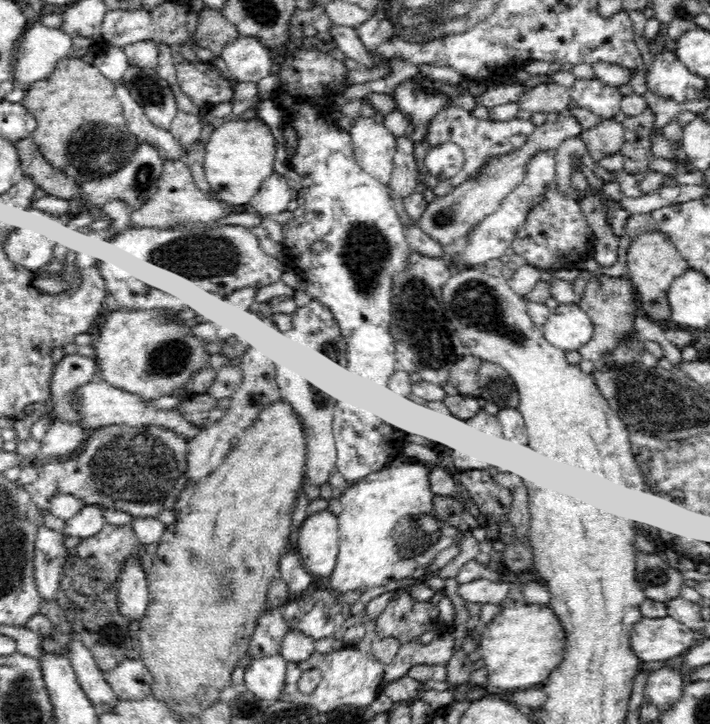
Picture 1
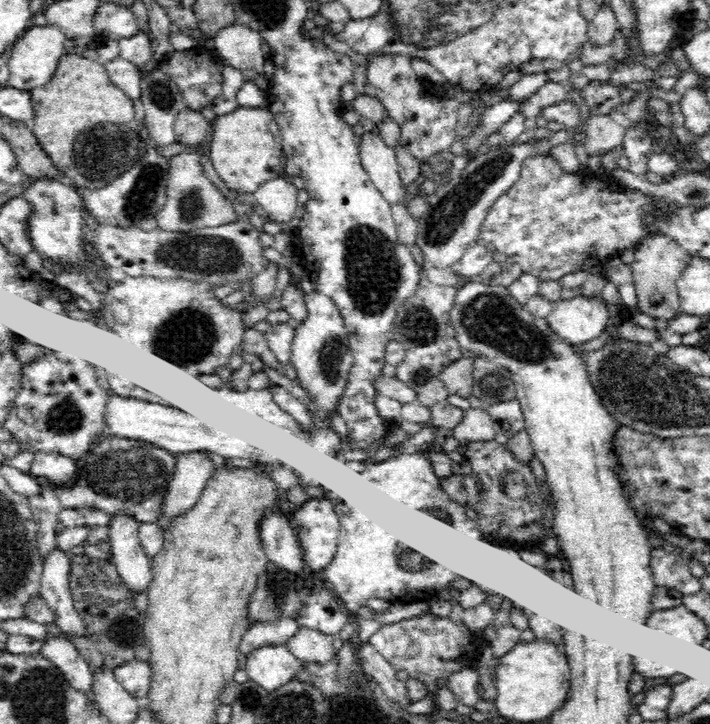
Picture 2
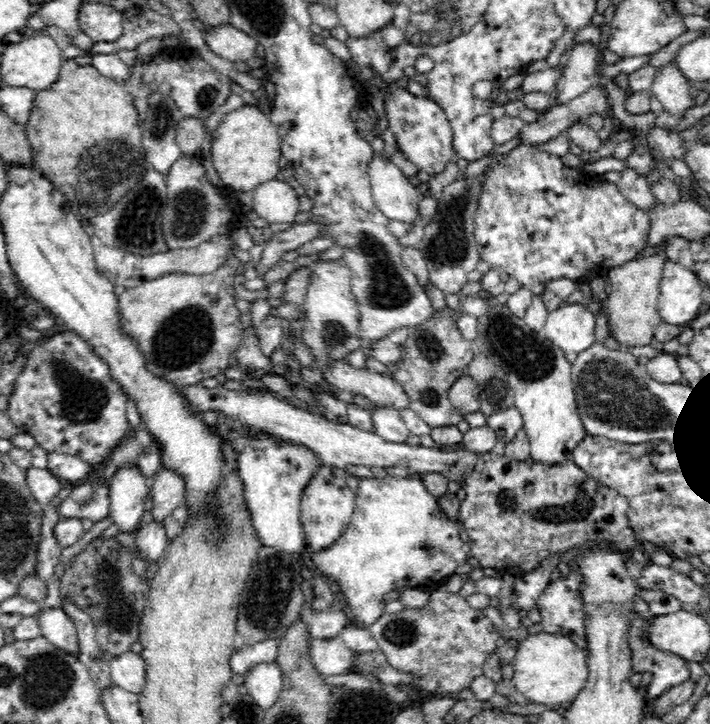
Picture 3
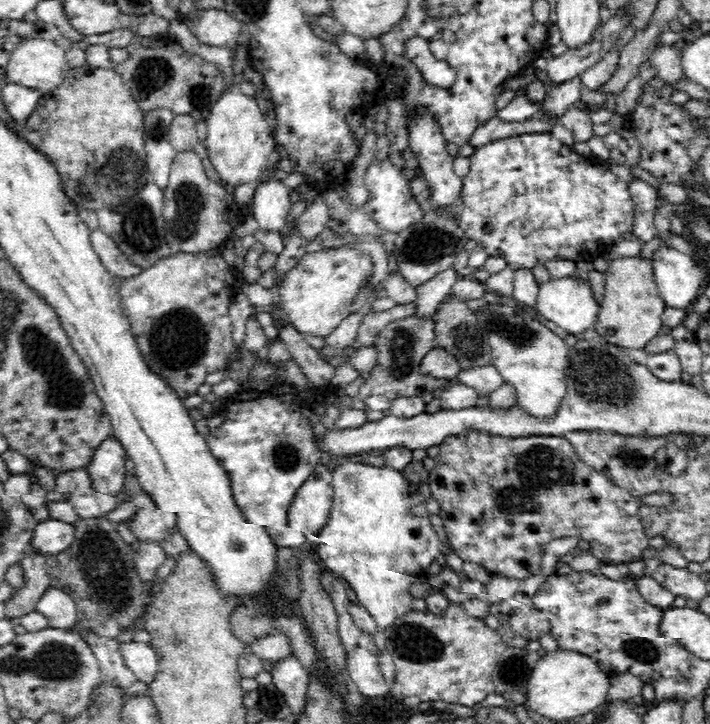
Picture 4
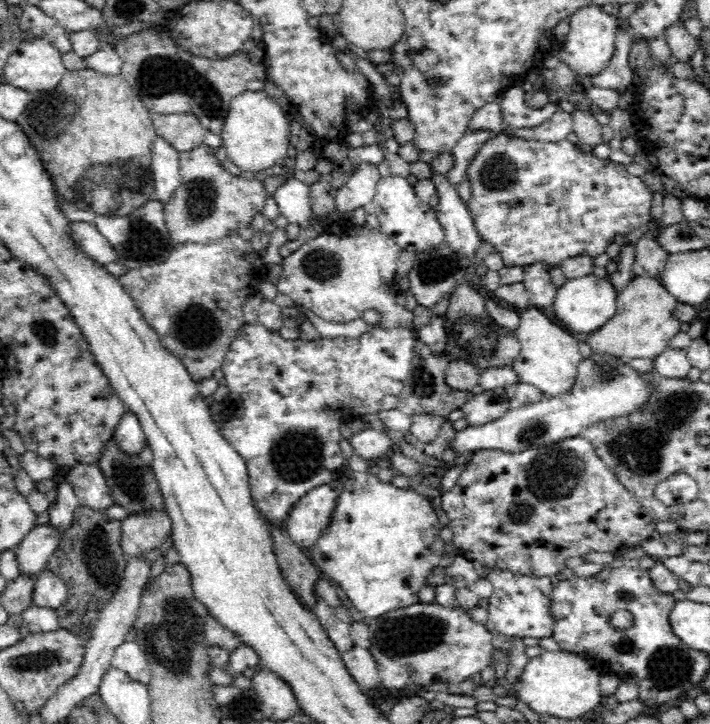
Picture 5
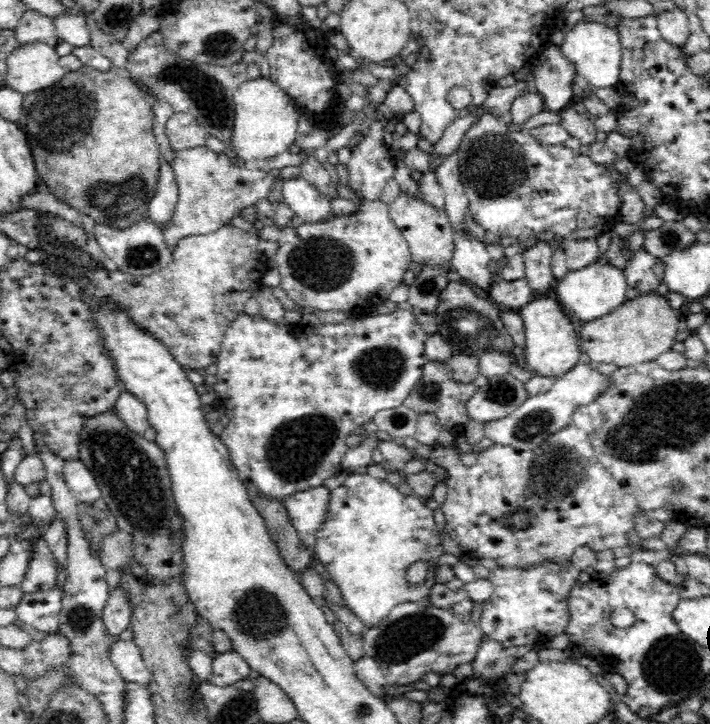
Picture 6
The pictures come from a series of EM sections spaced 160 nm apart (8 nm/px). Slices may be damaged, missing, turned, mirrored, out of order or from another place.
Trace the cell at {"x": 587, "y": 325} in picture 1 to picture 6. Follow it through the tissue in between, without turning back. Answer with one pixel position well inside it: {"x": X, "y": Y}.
{"x": 600, "y": 289}

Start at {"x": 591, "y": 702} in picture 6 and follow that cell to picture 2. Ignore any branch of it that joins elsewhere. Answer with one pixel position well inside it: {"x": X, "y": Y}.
{"x": 533, "y": 679}

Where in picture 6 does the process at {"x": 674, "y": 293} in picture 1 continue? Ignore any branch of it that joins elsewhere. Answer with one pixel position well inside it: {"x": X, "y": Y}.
{"x": 693, "y": 273}

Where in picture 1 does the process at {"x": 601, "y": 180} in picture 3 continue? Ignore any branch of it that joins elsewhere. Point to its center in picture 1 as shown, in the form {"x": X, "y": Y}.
{"x": 556, "y": 236}

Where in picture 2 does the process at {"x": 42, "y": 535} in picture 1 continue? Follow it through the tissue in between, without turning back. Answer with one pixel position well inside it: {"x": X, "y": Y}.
{"x": 55, "y": 588}

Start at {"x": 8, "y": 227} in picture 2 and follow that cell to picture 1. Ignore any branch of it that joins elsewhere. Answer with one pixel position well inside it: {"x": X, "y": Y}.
{"x": 30, "y": 246}

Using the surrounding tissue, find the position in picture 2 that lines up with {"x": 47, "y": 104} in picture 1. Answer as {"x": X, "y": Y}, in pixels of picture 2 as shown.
{"x": 48, "y": 97}

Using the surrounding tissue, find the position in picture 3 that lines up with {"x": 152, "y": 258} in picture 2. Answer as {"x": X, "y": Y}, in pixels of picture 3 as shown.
{"x": 146, "y": 274}

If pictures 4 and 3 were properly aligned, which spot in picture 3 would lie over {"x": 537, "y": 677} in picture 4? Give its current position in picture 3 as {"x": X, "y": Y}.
{"x": 528, "y": 664}

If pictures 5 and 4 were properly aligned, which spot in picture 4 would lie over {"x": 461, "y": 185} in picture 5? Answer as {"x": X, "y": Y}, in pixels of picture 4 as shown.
{"x": 459, "y": 176}

